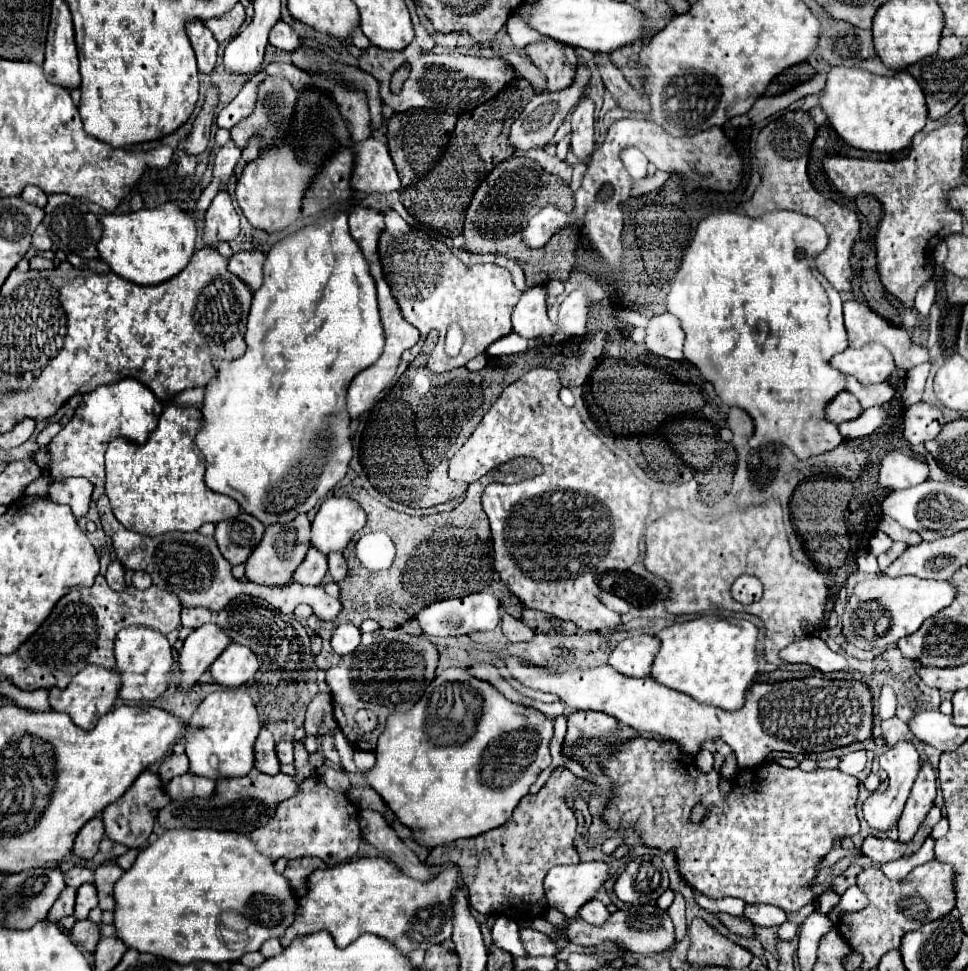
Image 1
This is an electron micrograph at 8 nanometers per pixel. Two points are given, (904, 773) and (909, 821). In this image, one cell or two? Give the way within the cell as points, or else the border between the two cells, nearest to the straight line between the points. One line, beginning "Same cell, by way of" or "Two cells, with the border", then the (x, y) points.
Two cells, with the border (897, 824), (907, 803), (911, 788), (917, 779), (922, 761)

